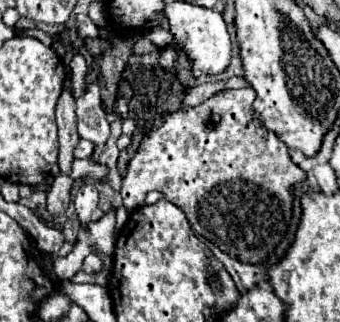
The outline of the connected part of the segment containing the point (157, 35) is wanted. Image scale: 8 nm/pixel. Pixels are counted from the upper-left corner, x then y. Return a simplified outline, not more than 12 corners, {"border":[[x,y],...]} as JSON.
{"border":[[160,26],[146,32],[160,50],[172,44],[170,32]]}

